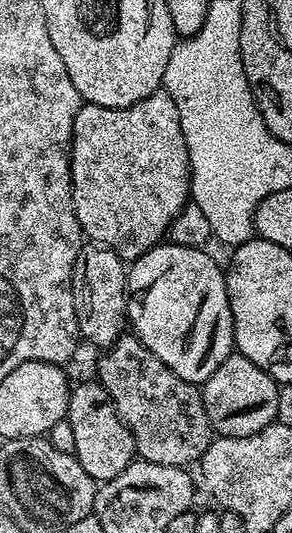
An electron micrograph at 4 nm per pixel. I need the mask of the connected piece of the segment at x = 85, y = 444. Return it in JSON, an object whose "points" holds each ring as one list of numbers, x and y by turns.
{"points":[[91,381,79,387,77,384,71,390,65,418,70,422,68,439,74,444,73,456,80,461,80,465,84,465,84,473,88,473,88,477,104,484,112,477,124,473,124,469,128,469,128,465,134,462,136,452,132,433,124,421,120,421,116,405,101,383]]}

